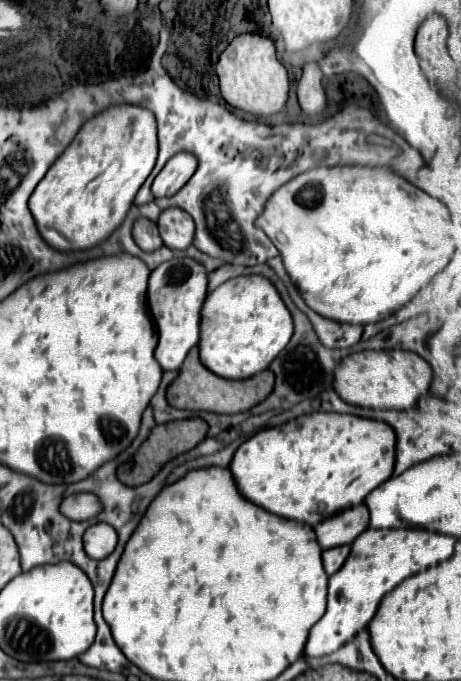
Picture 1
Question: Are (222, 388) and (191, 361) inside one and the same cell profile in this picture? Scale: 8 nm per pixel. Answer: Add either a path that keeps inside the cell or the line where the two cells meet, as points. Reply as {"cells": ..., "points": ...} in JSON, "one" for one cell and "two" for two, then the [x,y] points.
{"cells":"one","points":[[204,379]]}

